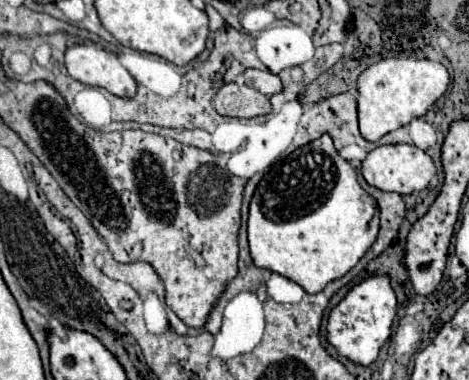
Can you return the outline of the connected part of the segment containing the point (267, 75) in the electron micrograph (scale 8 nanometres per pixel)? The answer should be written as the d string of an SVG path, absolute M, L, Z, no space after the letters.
M245 69L243 71L243 77L245 77L245 83L257 91L261 91L263 95L273 95L273 93L279 93L283 89L281 85L281 79L271 73L271 71L259 71L259 69Z

